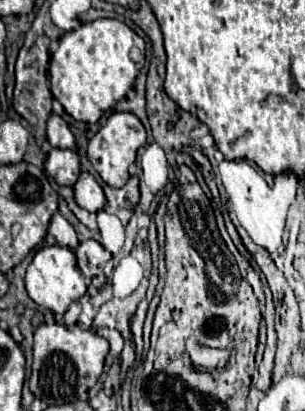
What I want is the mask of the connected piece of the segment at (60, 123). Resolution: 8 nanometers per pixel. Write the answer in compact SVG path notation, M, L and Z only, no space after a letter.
M59 115L49 117L49 121L47 121L47 139L57 149L75 151L75 137L73 137L69 125Z

